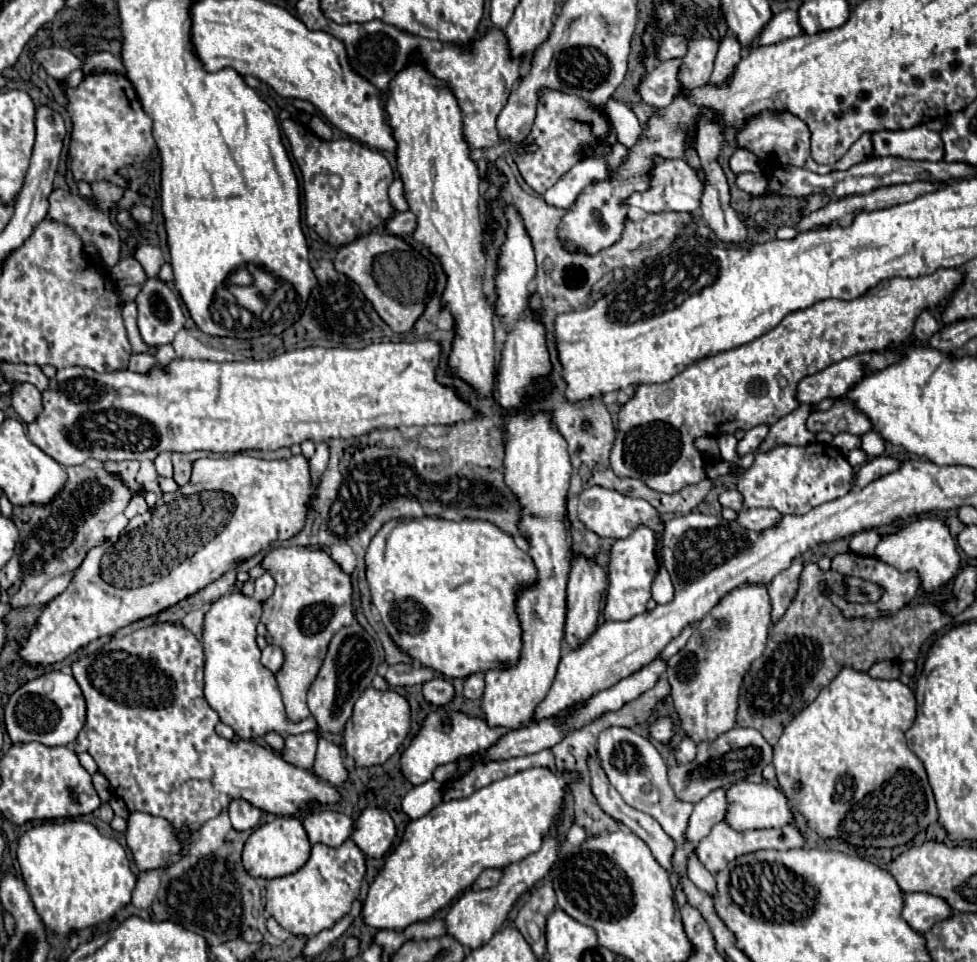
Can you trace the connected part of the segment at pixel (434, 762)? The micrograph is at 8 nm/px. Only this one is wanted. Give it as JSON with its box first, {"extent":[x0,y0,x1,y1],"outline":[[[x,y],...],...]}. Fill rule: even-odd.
{"extent":[400,709,508,785],"outline":[[[438,709],[434,713],[430,713],[420,729],[420,733],[414,737],[414,741],[410,743],[410,747],[404,751],[402,759],[400,759],[400,767],[404,777],[412,783],[412,785],[420,785],[432,779],[432,773],[436,767],[458,761],[460,757],[470,757],[478,751],[484,751],[488,745],[496,743],[500,735],[508,733],[508,729],[490,729],[486,725],[484,719],[478,717],[466,717],[460,711],[446,711],[446,709]]]}

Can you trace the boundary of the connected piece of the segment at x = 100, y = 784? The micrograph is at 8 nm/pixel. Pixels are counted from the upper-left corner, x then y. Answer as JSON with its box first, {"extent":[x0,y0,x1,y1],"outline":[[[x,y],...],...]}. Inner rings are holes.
{"extent":[92,772,112,803],"outline":[[[99,772],[92,776],[93,785],[102,801],[102,803],[107,803],[112,797],[112,792],[110,791],[110,784],[107,779]]]}

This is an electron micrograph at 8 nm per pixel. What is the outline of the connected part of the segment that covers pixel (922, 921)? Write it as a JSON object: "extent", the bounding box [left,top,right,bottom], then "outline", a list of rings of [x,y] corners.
{"extent":[902,893,952,933],"outline":[[[906,893],[904,901],[906,905],[902,917],[918,933],[926,933],[936,923],[942,923],[952,915],[952,907],[942,897],[930,893]]]}

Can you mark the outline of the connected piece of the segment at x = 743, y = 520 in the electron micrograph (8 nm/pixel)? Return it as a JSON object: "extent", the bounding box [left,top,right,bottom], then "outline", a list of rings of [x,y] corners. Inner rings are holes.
{"extent":[736,509,780,531],"outline":[[[742,509],[738,511],[736,523],[746,527],[746,529],[754,529],[754,531],[762,531],[768,529],[772,525],[776,525],[776,521],[780,521],[780,513],[776,509]]]}

